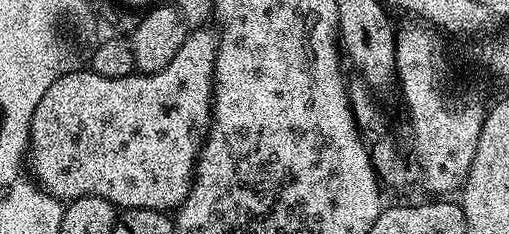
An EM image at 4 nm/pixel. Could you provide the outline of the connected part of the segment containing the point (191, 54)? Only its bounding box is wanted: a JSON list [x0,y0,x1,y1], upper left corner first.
[29,29,215,212]

